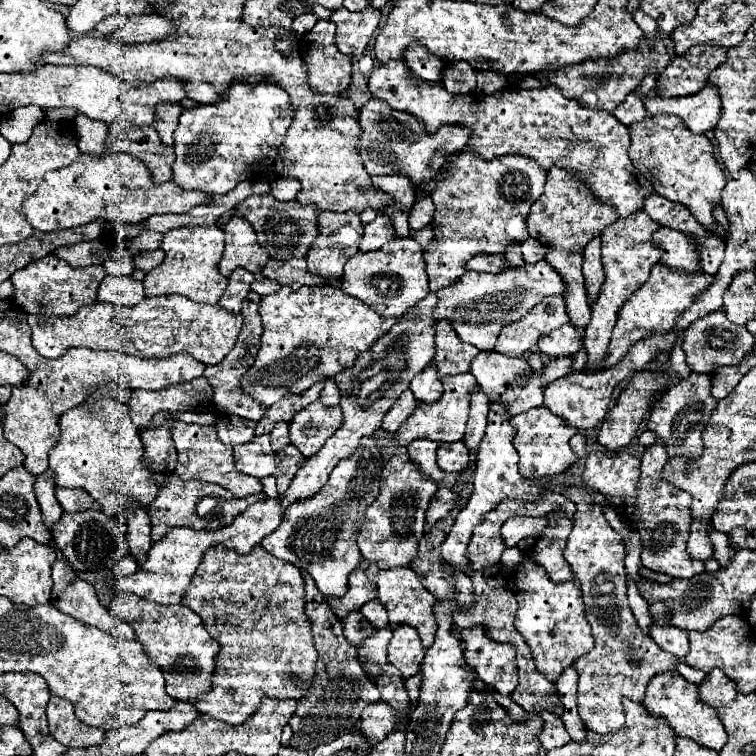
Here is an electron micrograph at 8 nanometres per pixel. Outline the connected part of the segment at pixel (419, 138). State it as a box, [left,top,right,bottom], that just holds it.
[358,99,470,187]

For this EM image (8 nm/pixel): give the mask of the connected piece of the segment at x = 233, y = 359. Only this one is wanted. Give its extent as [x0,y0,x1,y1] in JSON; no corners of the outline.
[204,291,266,421]

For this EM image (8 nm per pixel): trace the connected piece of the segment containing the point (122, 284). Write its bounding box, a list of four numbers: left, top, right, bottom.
[98,275,144,305]

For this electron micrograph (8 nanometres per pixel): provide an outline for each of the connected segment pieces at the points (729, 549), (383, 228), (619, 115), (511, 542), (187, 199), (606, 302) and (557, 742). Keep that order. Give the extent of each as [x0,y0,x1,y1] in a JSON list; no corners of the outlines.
[[710,527,736,569],[358,213,396,251],[614,89,648,125],[502,515,548,547],[22,153,212,231],[584,211,661,371],[540,713,570,749]]

